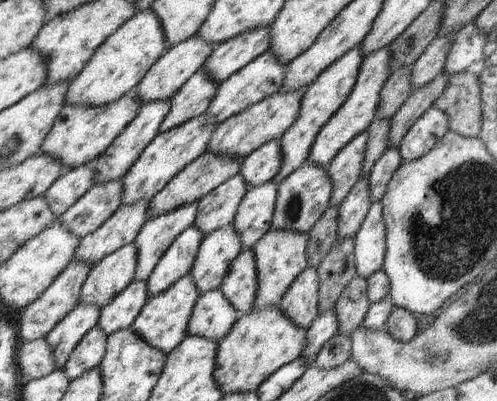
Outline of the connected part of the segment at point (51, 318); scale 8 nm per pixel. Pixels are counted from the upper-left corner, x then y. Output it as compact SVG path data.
M73 259L63 272L53 281L45 292L20 313L19 336L23 342L45 339L46 336L69 314L80 302L80 292L85 279L90 273L91 265L79 259Z

